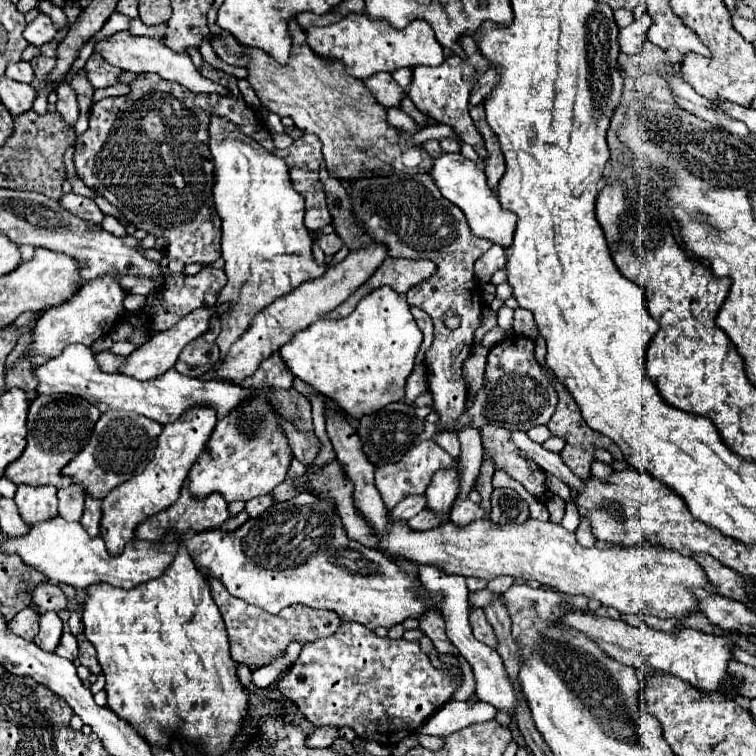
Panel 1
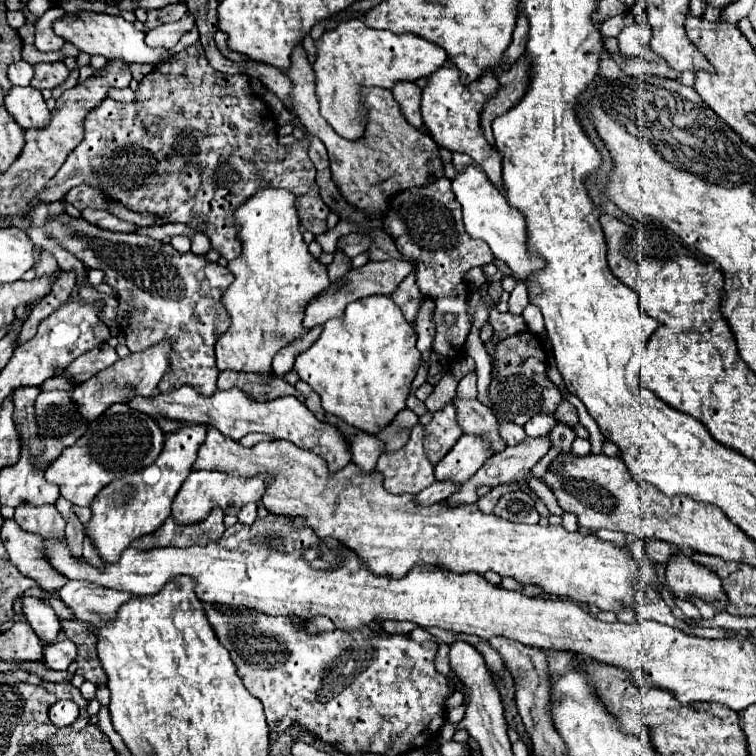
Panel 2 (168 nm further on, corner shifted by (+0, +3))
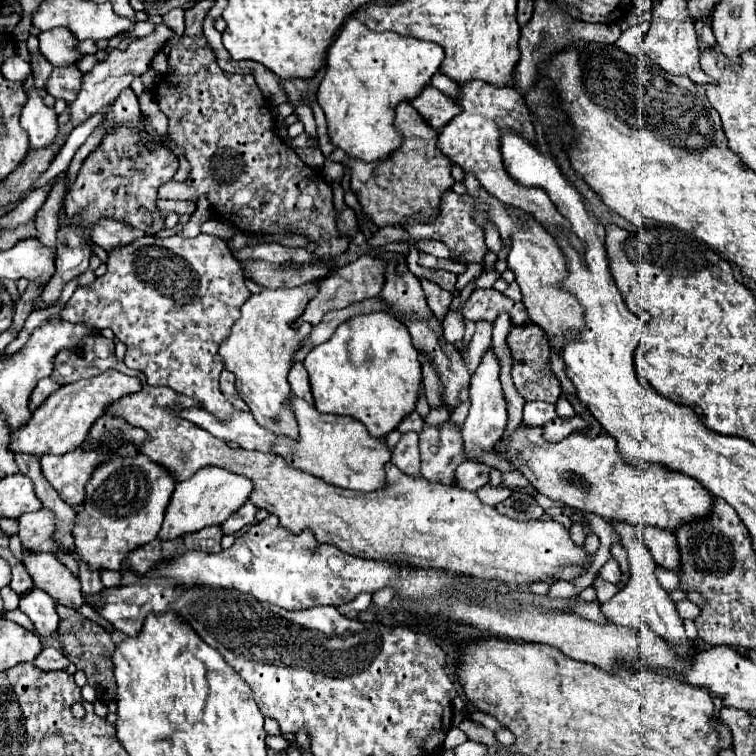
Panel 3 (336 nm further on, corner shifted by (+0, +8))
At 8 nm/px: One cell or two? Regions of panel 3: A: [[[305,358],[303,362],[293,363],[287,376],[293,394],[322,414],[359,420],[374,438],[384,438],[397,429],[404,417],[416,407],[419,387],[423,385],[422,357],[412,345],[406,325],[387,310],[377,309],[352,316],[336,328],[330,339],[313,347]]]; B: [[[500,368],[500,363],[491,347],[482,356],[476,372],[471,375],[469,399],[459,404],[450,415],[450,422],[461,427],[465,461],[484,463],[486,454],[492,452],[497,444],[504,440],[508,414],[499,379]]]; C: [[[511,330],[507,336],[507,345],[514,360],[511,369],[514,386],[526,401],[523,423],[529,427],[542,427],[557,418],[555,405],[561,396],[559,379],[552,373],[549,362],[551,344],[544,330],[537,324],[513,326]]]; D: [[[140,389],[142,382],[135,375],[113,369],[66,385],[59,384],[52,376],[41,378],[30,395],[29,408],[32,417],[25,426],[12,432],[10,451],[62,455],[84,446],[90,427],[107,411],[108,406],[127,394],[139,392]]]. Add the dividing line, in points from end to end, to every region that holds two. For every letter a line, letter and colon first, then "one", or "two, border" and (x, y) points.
A: two, border (303, 362), (308, 384), (315, 406)
B: two, border (470, 399), (470, 405), (461, 427)
C: two, border (526, 402), (542, 400), (554, 405)
D: two, border (62, 386), (47, 398), (32, 411)

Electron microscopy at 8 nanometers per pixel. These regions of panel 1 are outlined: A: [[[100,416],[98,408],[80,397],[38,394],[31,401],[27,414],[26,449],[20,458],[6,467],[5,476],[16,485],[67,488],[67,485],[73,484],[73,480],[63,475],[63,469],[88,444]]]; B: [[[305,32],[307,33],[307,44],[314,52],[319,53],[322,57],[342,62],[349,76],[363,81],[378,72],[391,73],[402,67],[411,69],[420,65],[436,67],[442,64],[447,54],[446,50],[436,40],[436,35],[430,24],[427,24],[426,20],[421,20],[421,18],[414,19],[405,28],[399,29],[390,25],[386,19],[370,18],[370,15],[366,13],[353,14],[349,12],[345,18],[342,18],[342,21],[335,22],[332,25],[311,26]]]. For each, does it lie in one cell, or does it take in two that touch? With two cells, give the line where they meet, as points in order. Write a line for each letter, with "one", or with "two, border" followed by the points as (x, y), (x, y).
A: one
B: one

